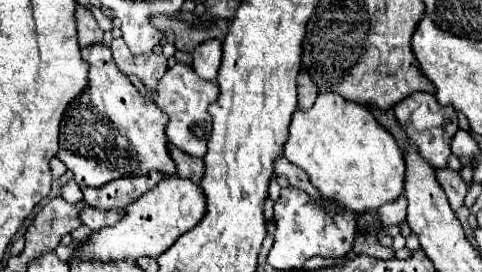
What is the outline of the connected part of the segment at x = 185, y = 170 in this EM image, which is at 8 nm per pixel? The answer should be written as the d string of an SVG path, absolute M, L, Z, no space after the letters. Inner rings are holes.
M167 143L167 147L169 147L169 153L171 153L171 157L173 157L175 165L177 165L177 175L183 177L183 179L191 179L195 185L199 185L201 175L203 175L203 161L183 153L181 149L177 149L171 143Z

